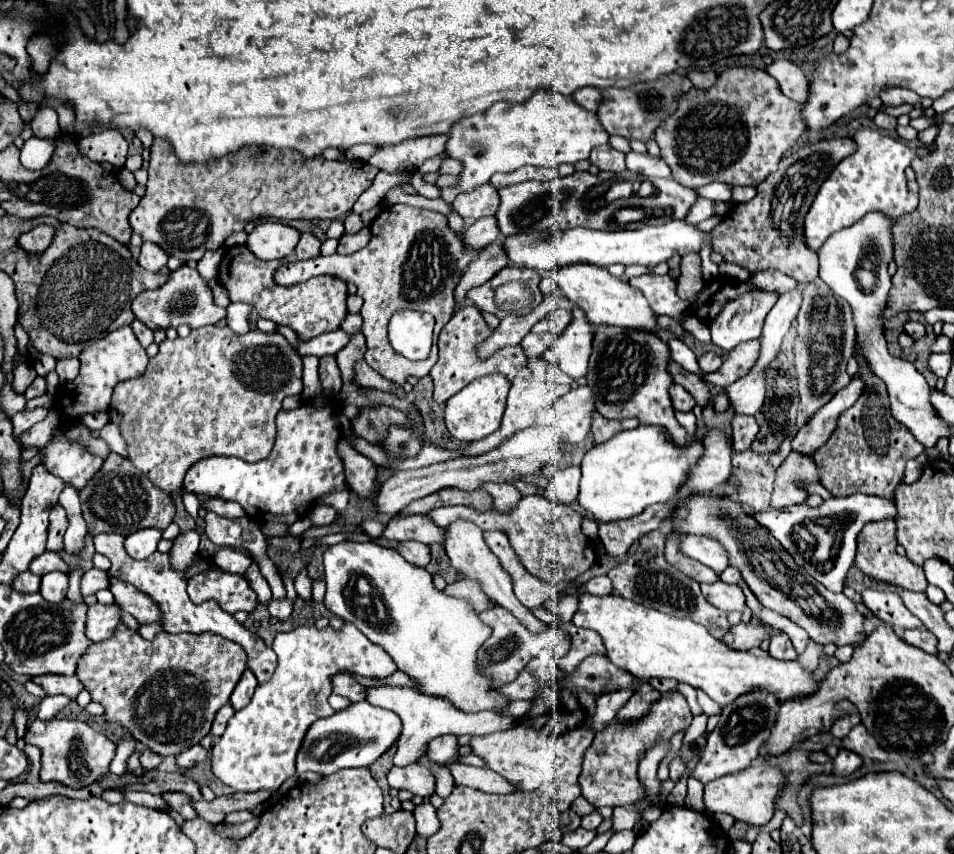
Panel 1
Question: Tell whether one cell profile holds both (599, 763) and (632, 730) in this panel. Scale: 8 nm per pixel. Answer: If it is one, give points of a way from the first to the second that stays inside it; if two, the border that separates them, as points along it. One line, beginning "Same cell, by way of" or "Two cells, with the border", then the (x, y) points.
Same cell, by way of (613, 758), (611, 751)

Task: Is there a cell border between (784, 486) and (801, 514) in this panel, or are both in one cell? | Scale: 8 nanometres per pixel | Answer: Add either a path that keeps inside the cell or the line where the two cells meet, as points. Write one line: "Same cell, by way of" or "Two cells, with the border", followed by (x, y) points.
Two cells, with the border (770, 508), (782, 509), (786, 506), (805, 504)

